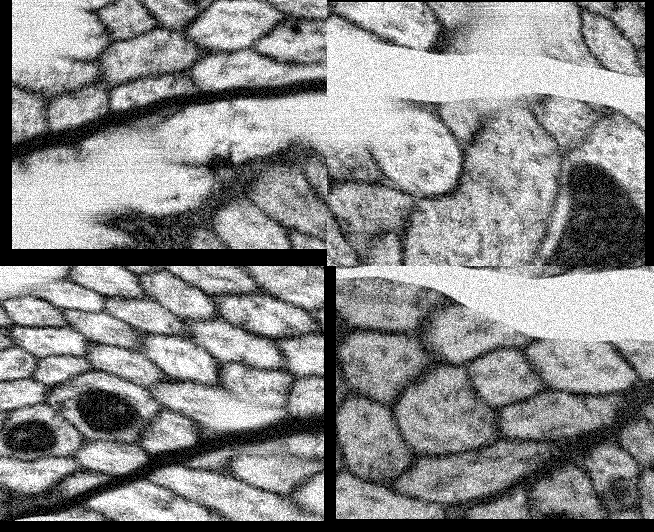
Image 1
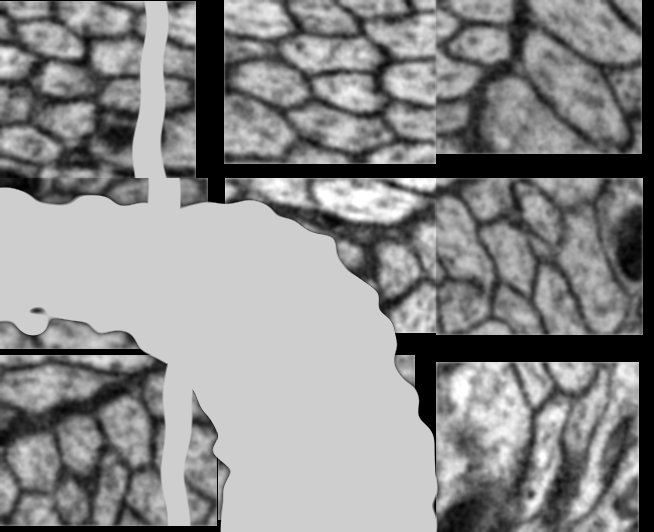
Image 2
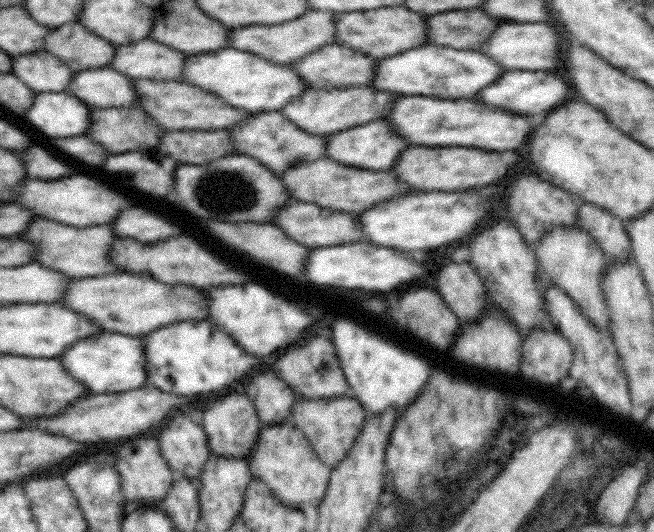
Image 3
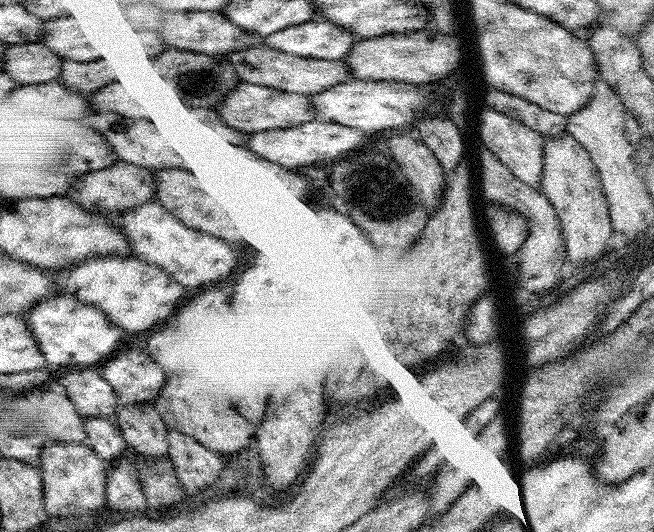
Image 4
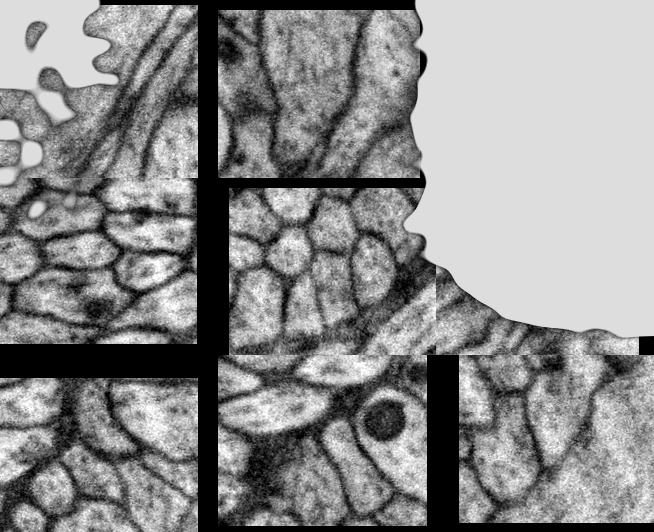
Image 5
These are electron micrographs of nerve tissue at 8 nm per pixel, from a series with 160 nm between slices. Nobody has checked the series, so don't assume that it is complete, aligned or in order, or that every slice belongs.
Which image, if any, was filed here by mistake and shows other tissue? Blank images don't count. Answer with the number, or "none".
none

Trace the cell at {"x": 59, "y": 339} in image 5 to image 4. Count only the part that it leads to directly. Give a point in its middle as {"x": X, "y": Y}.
{"x": 255, "y": 107}

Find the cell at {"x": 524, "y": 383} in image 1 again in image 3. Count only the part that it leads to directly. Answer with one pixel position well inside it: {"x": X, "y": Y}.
{"x": 106, "y": 362}

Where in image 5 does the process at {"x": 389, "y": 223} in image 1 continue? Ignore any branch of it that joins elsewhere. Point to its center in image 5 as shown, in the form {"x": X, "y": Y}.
{"x": 407, "y": 521}

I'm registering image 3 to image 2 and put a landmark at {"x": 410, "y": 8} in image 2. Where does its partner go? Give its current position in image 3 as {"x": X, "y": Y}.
{"x": 468, "y": 48}

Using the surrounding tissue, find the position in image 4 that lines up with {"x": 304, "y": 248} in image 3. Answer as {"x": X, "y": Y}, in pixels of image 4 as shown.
{"x": 309, "y": 132}

